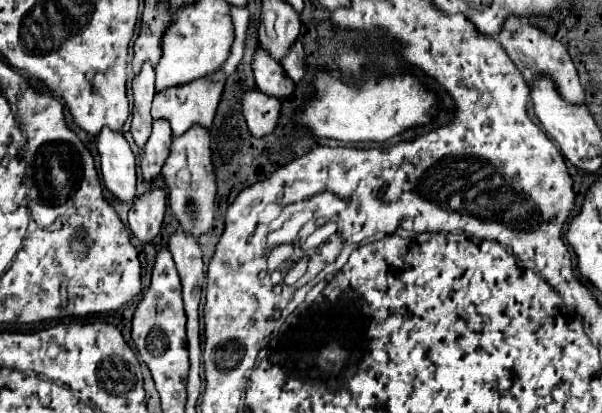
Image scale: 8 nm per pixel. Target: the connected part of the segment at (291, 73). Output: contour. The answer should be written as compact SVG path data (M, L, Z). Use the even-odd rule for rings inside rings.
M296 41L290 51L284 55L284 59L280 61L280 65L284 67L284 71L288 73L288 77L298 83L304 77L304 49L302 43Z

